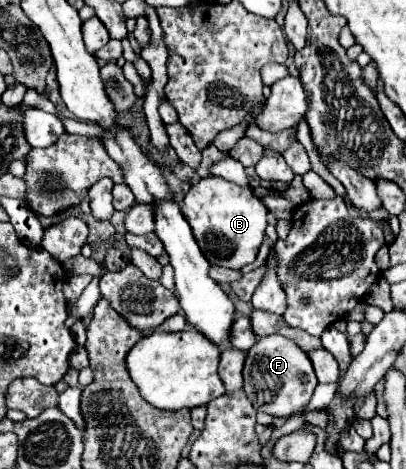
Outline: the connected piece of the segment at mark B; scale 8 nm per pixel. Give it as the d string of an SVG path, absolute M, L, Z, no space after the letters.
M206 177L190 187L180 209L190 223L202 253L212 265L242 269L256 259L268 223L268 209L262 199L252 195L250 187L240 187L222 177Z

